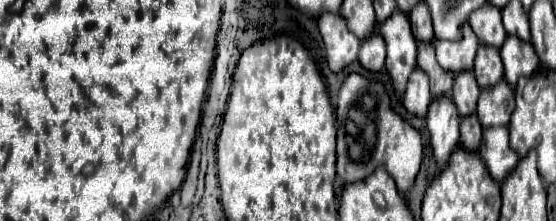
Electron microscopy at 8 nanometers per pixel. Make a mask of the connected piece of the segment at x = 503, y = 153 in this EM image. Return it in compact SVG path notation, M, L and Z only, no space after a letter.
M489 127L483 131L479 155L489 169L489 175L501 183L505 181L505 173L517 165L517 153L509 145L509 131L507 127Z

